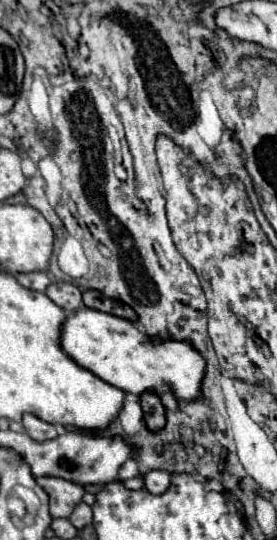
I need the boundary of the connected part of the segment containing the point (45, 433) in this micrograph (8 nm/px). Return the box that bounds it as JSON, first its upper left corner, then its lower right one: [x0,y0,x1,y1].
[23,413,57,441]

